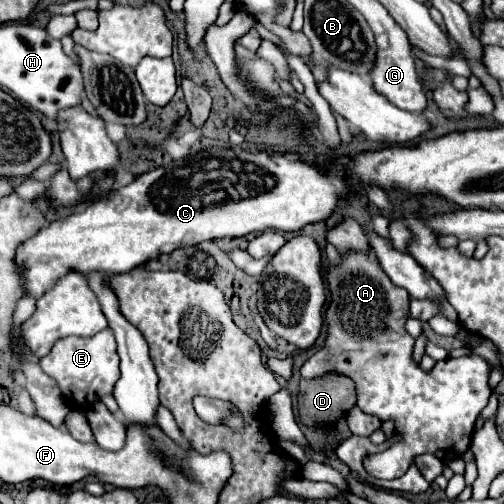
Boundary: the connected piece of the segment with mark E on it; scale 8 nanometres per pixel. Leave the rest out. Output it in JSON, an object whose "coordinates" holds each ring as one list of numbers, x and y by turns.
{"coordinates":[[110,328,98,332,90,338,68,336,68,338,58,340,54,344,54,348,50,350,50,354,46,354,40,360,40,366,50,378,56,380,66,402,78,404,78,406,70,406,72,410,88,410,92,404,102,400,104,394,112,394,116,378,120,376,116,340,114,340,114,334]]}

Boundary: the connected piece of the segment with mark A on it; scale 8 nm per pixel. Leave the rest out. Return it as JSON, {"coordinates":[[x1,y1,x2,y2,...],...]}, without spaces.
{"coordinates":[[350,254,342,258,336,268,328,270,328,288,332,300,326,308,326,324,328,324,328,338,326,346,316,352,306,364,300,368,302,378,320,378,326,372,340,372,354,380,356,384,356,404,362,412,374,414,380,420,392,418,396,422,396,434,402,436,400,444,394,444,390,450,368,454,364,458,364,468,374,478,400,478,412,464,418,454,434,454,442,462,450,462,460,458,468,446,474,432,474,420,488,404,490,388,488,388,488,374,490,366,484,358,476,354,466,354,460,358,446,358,436,362,430,372,422,372,418,364,412,362,412,348,414,338,404,330,404,322,408,318,408,302,410,296,404,288,398,288,390,282,384,274,380,264,366,254]]}

